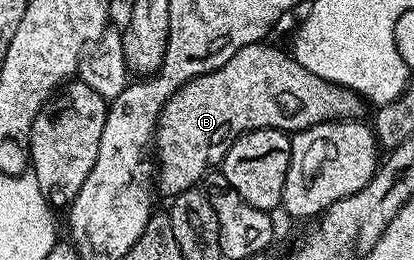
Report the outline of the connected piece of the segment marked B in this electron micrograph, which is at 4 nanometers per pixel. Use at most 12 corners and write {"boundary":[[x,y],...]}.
{"boundary":[[269,42],[162,106],[158,187],[197,188],[242,135],[350,121],[362,96]]}

